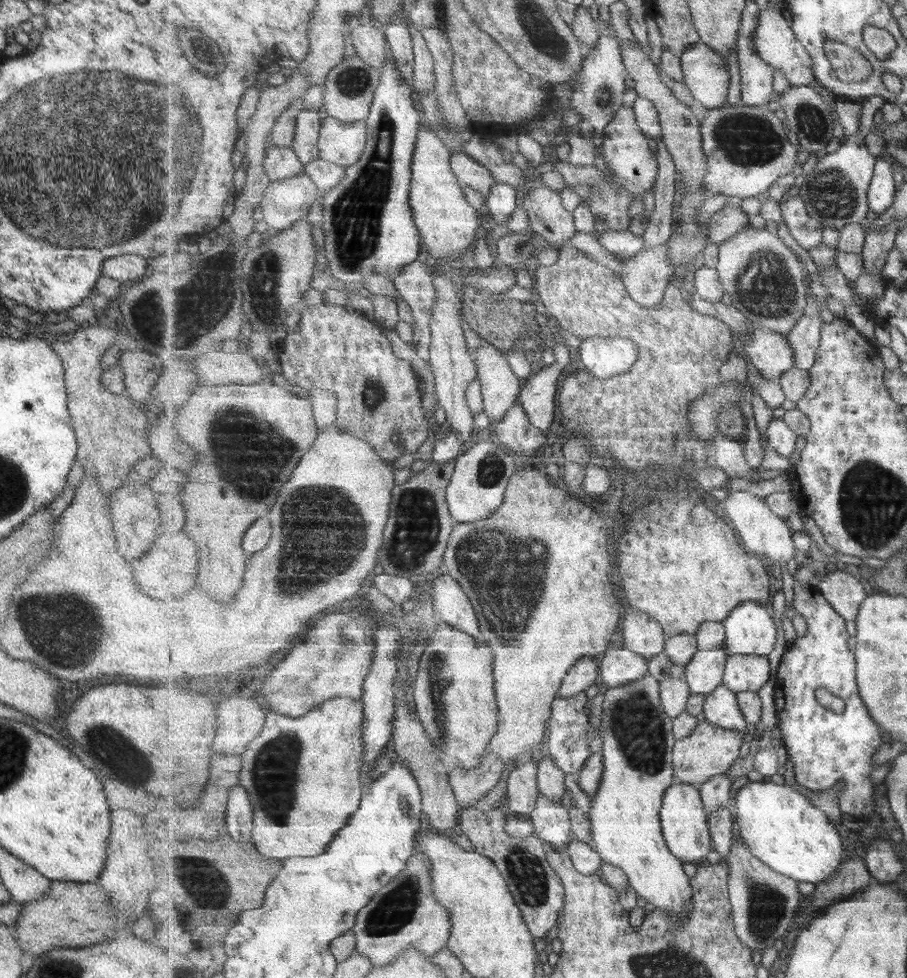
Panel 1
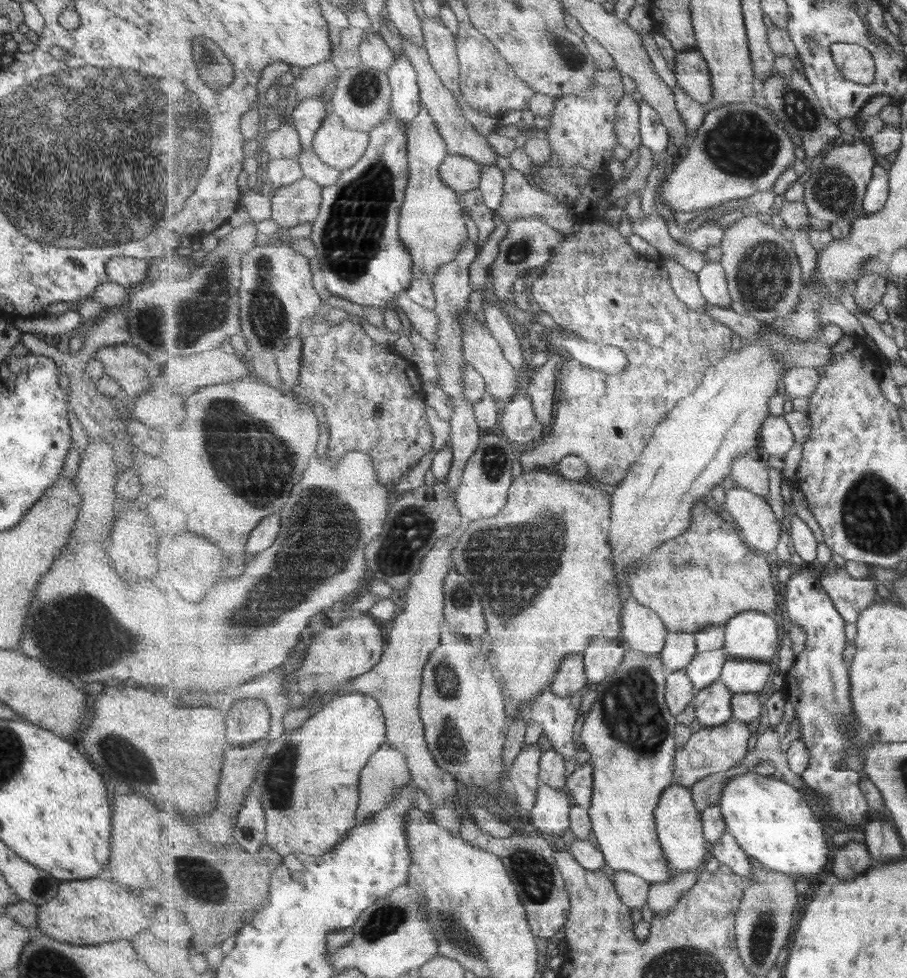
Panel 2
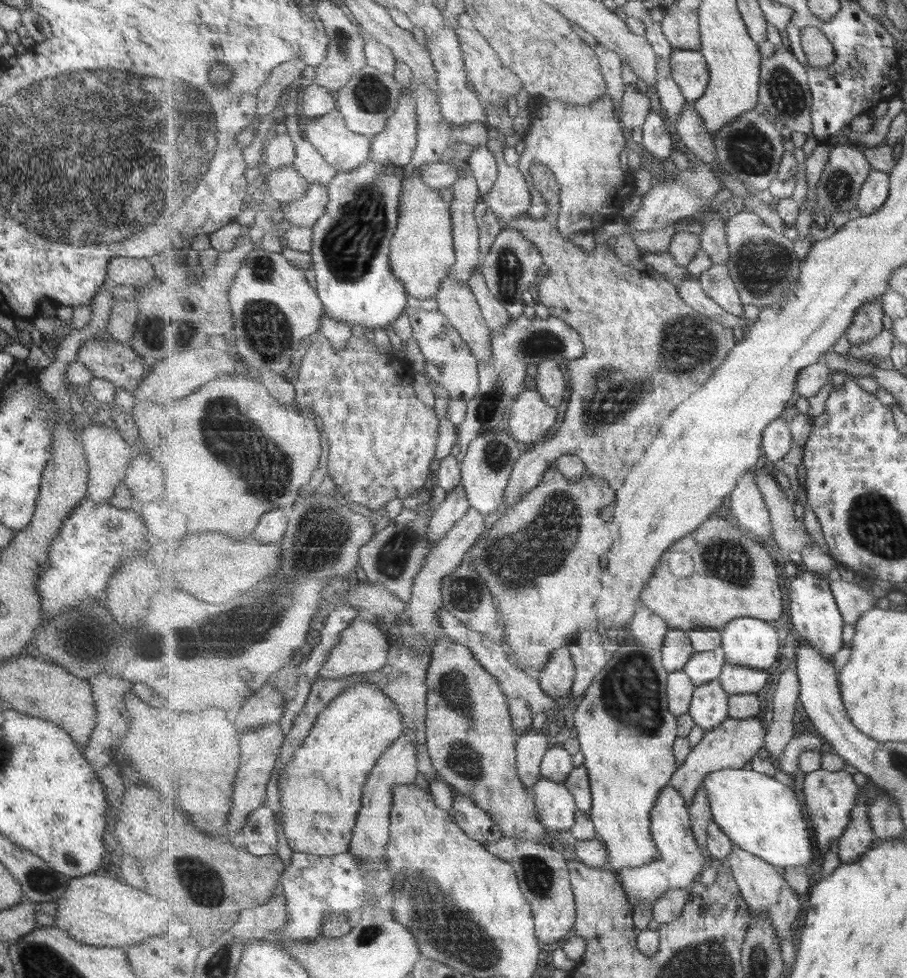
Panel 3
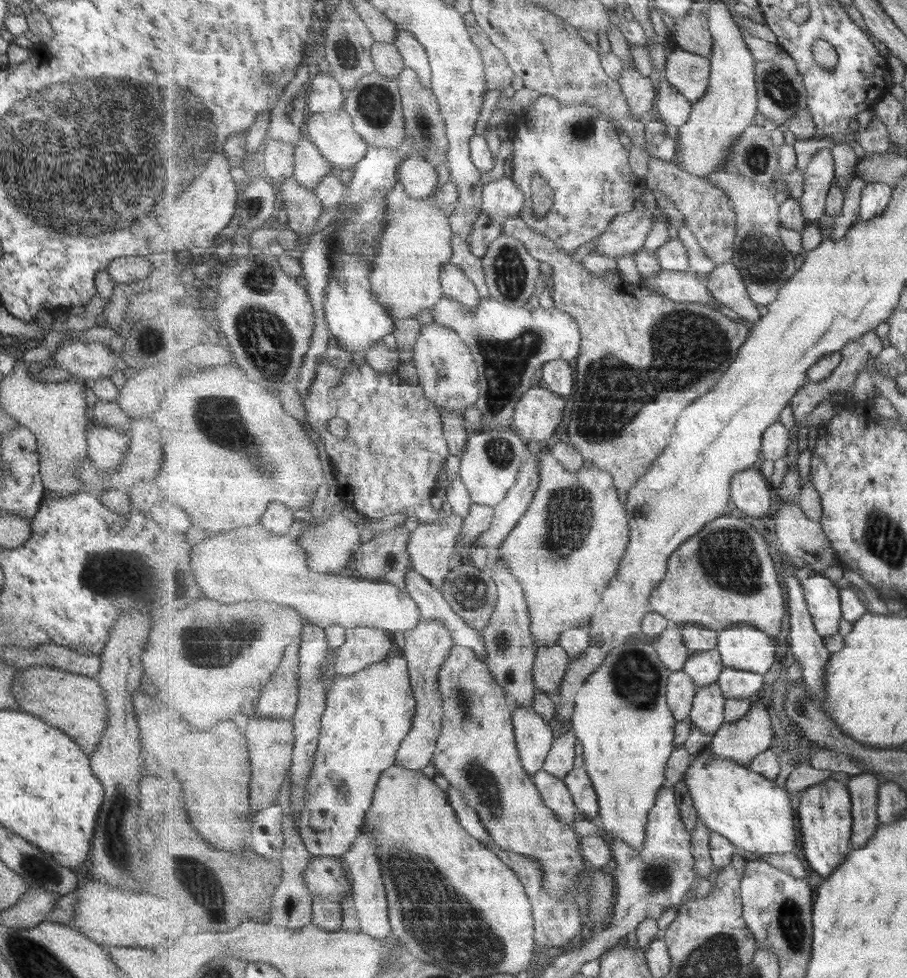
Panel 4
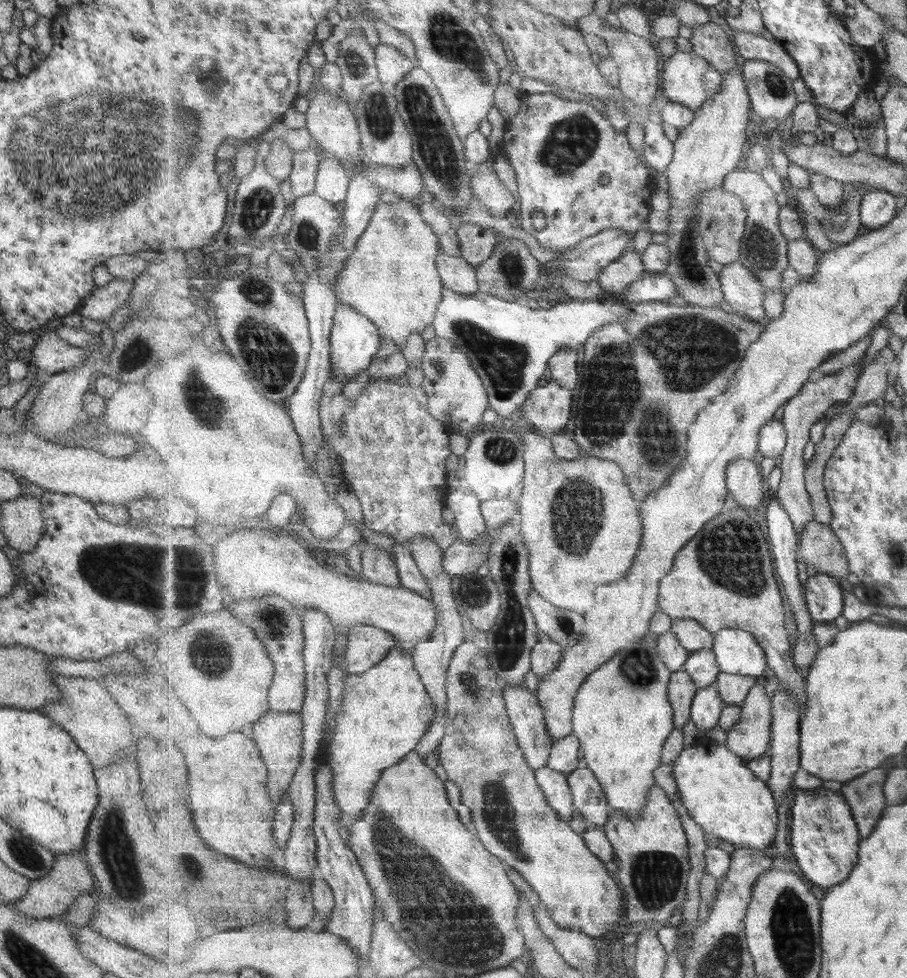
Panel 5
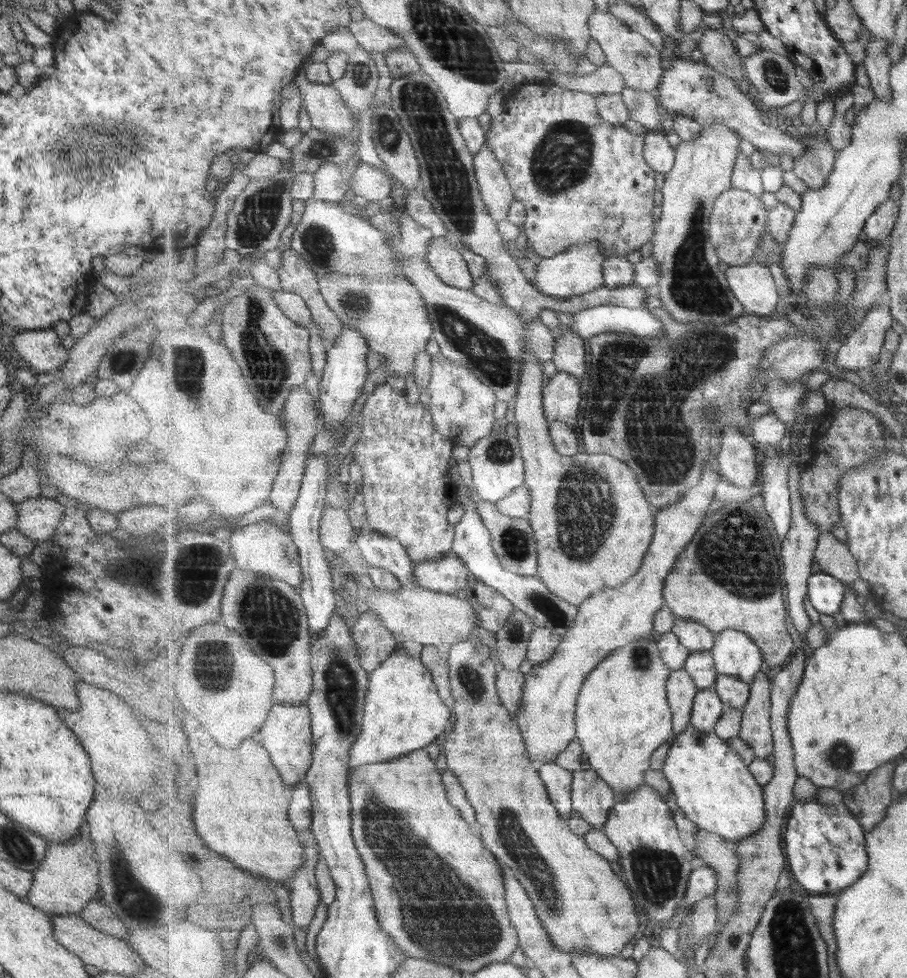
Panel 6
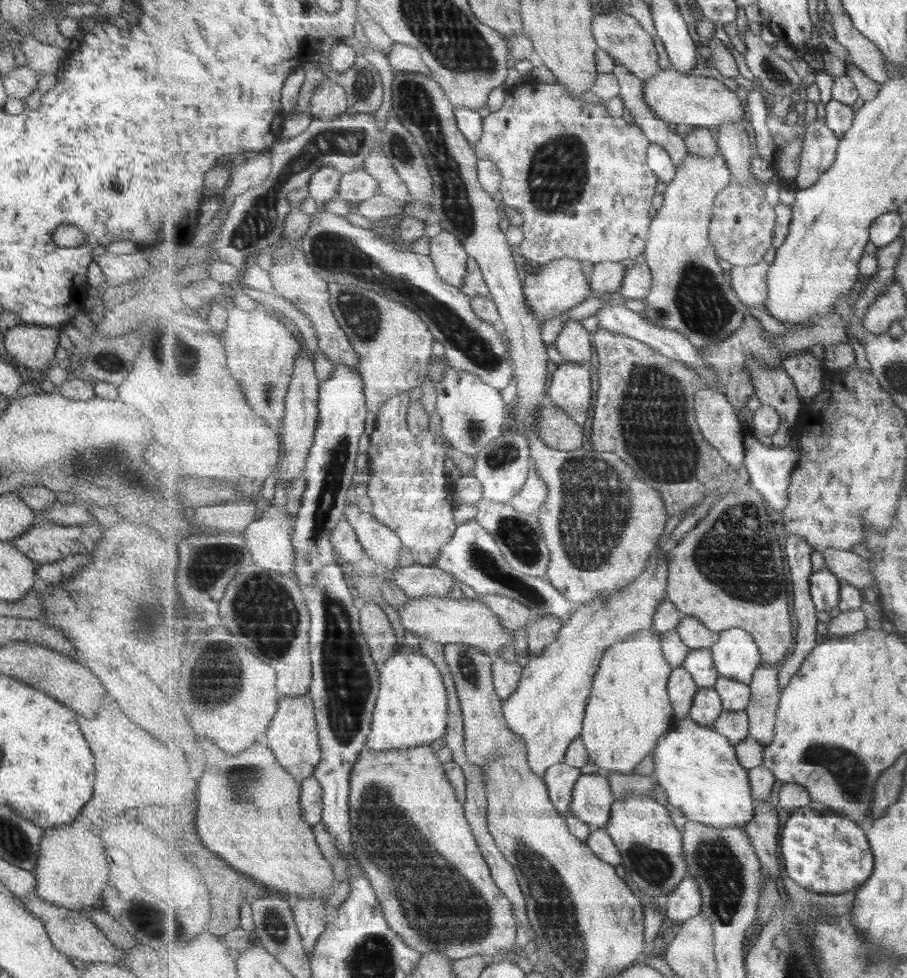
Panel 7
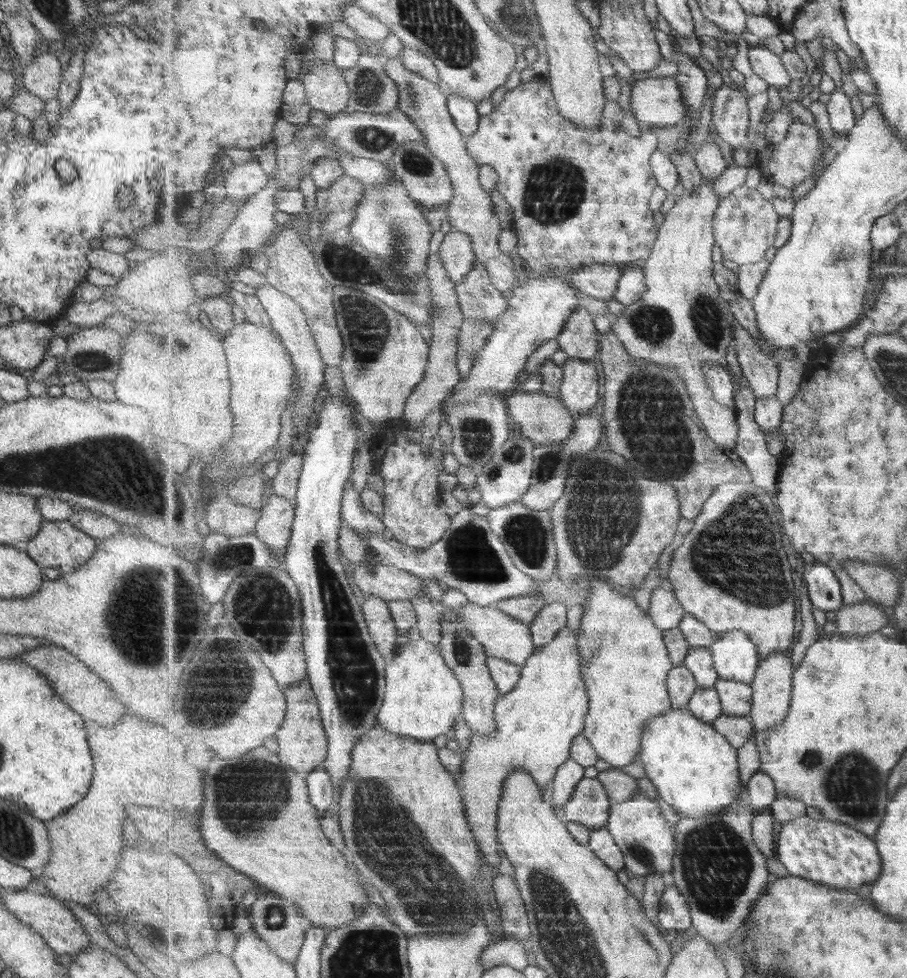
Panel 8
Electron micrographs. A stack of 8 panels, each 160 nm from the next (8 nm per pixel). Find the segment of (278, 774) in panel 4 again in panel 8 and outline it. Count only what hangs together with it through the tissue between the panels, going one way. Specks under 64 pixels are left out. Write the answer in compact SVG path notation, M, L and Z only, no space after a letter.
M308 680L283 688L287 698L287 717L279 729L277 736L280 759L295 769L300 775L307 777L316 767L323 766L328 757L329 740L326 728L322 724L321 712L316 694Z

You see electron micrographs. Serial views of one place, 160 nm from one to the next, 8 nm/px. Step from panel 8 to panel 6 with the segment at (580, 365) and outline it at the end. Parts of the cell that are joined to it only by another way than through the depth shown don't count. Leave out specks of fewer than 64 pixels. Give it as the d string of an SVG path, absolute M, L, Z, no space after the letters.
M558 371L551 378L546 379L543 386L544 409L548 422L560 420L570 424L577 424L579 406L581 406L580 380L568 372Z

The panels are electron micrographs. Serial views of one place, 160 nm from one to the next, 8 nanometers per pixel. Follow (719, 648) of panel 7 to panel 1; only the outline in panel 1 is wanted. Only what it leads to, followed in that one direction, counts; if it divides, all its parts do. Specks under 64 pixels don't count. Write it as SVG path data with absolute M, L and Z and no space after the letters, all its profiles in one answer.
M747 601L724 620L726 643L730 655L768 656L777 642L777 625L770 607Z

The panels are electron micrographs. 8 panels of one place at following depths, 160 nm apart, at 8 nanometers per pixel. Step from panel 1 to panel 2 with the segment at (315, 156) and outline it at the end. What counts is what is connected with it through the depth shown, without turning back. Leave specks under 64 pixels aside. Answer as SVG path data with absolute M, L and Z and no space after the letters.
M319 96L305 99L291 109L290 116L300 134L303 149L314 148L315 133L321 128L328 111Z

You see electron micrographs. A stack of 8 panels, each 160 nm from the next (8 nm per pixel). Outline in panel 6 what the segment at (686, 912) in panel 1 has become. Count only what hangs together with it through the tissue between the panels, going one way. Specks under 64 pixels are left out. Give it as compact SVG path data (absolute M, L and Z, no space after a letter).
M651 638L615 649L595 668L579 693L575 722L586 762L615 792L629 794L646 785L651 757L674 734L668 681L672 671Z

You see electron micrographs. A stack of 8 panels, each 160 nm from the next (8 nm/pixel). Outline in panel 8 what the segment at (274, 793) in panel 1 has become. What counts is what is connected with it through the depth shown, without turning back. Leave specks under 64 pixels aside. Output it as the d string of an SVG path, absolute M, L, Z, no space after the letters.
M423 638L414 641L409 640L408 643L399 646L399 652L396 654L395 658L393 658L393 661L386 666L386 696L381 711L379 711L378 723L389 732L431 743L432 740L435 740L435 738L437 738L437 736L441 736L441 734L451 737L455 727L455 721L462 716L464 700L465 693L463 692L462 685L459 684L458 677L455 676L453 670L447 666L446 661L439 652L439 648L437 648L435 644L431 644L431 642Z

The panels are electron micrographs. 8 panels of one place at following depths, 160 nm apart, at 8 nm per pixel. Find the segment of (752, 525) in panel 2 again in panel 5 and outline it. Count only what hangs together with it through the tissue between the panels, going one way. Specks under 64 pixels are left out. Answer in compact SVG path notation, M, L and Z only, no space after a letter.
M735 460L726 470L726 481L730 494L738 506L757 508L765 498L763 478L761 477L758 461Z

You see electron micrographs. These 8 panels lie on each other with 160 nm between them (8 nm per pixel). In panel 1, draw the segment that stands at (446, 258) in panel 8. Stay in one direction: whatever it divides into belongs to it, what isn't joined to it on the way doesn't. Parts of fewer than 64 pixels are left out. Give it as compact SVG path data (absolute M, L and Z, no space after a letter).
M489 341L477 348L474 360L477 380L482 384L484 411L491 417L493 424L496 424L508 410L519 404L519 377L511 368L505 350L500 350Z

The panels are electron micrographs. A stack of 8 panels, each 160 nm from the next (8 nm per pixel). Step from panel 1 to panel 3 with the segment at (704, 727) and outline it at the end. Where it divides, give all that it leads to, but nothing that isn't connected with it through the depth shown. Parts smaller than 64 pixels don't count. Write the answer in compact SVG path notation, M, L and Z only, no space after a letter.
M729 718L723 725L706 731L698 744L691 749L683 766L679 766L672 776L670 786L679 790L688 806L693 804L694 798L705 782L707 775L723 769L743 769L747 766L759 750L765 747L768 729L759 718L747 719Z

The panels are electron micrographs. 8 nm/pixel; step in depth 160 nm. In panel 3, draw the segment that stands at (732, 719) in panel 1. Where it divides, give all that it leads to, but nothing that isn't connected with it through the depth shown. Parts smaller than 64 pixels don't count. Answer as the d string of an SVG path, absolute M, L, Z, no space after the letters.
M719 680L698 686L688 714L705 732L719 727L729 719L729 696Z

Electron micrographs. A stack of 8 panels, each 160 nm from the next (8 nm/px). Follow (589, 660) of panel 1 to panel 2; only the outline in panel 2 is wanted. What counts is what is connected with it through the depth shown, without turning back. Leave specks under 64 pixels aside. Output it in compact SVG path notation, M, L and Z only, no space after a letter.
M584 654L569 655L559 674L555 676L555 682L551 684L550 690L561 698L567 698L575 693L583 693L589 682L587 671L585 671Z

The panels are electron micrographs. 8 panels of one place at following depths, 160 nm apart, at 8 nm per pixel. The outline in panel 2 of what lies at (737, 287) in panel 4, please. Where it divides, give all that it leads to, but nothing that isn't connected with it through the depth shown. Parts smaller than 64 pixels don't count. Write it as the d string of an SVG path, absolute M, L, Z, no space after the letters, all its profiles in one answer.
M708 262L698 274L700 289L707 303L730 309L734 300L730 295L727 273L720 262Z

